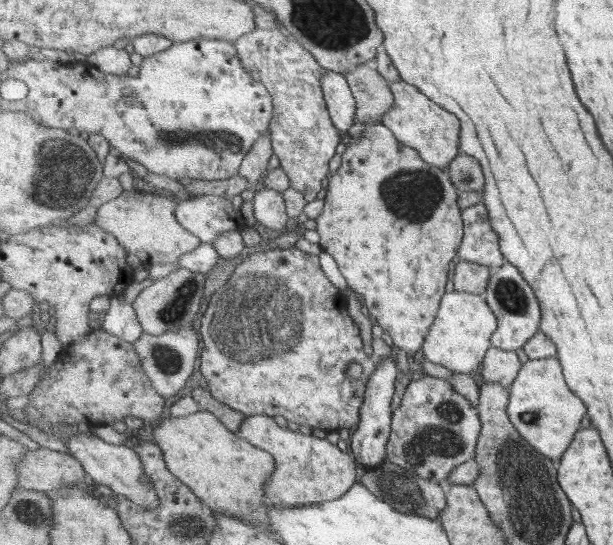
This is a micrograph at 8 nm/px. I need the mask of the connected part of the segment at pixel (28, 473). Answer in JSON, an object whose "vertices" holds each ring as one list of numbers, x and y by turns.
{"vertices":[[45,447,29,449,19,468,19,486,27,490,61,489,83,480,87,473,82,462,72,453]]}

